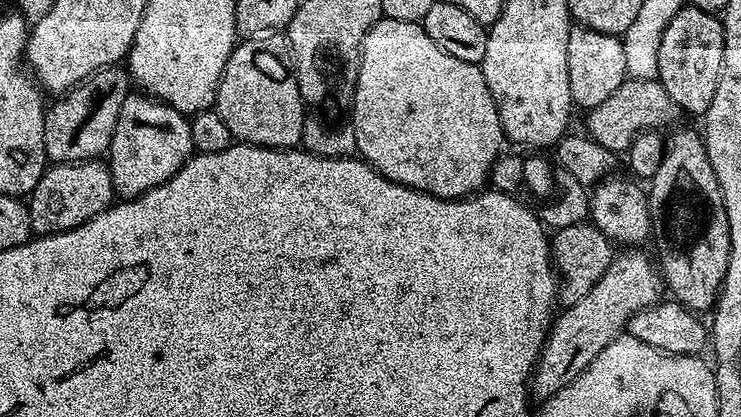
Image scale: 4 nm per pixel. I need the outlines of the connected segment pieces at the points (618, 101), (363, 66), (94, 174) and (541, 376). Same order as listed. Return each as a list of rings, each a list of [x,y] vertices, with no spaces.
[[[628,77],[602,105],[589,109],[587,116],[587,135],[613,154],[624,154],[639,133],[662,130],[664,126],[673,127],[678,122],[676,120],[681,119],[682,113],[659,79]]]
[[[382,18],[366,34],[360,51],[360,69],[358,70],[356,93],[350,109],[350,123],[354,130],[357,153],[367,160],[376,171],[383,174],[388,180],[398,182],[402,186],[410,186],[414,190],[437,196],[443,200],[462,200],[466,196],[481,191],[489,183],[492,168],[502,152],[500,147],[506,144],[496,103],[490,94],[490,86],[486,86],[486,78],[482,74],[480,66],[470,62],[462,62],[462,58],[454,58],[454,54],[446,54],[446,50],[442,50],[442,46],[438,46],[438,42],[434,42],[434,38],[430,38],[430,34],[426,34],[423,23],[415,20]]]
[[[103,159],[77,164],[52,164],[27,197],[28,213],[36,236],[65,232],[112,207],[116,191],[112,175]]]
[[[624,250],[613,259],[612,265],[594,282],[594,290],[578,298],[578,302],[567,305],[553,319],[548,335],[544,337],[544,345],[540,356],[536,359],[536,371],[530,381],[530,392],[537,401],[549,400],[562,386],[570,386],[615,336],[621,335],[629,327],[631,319],[639,311],[659,304],[662,300],[662,276],[652,265],[652,260],[644,250]]]

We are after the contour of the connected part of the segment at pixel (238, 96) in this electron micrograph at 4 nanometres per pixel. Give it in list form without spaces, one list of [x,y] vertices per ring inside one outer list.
[[[248,38],[237,43],[232,49],[216,91],[214,110],[220,115],[222,122],[226,122],[230,134],[237,141],[256,144],[260,148],[295,148],[302,138],[302,126],[306,115],[306,105],[300,96],[300,87],[293,69],[287,63],[284,65],[270,49],[256,43],[260,42]]]

